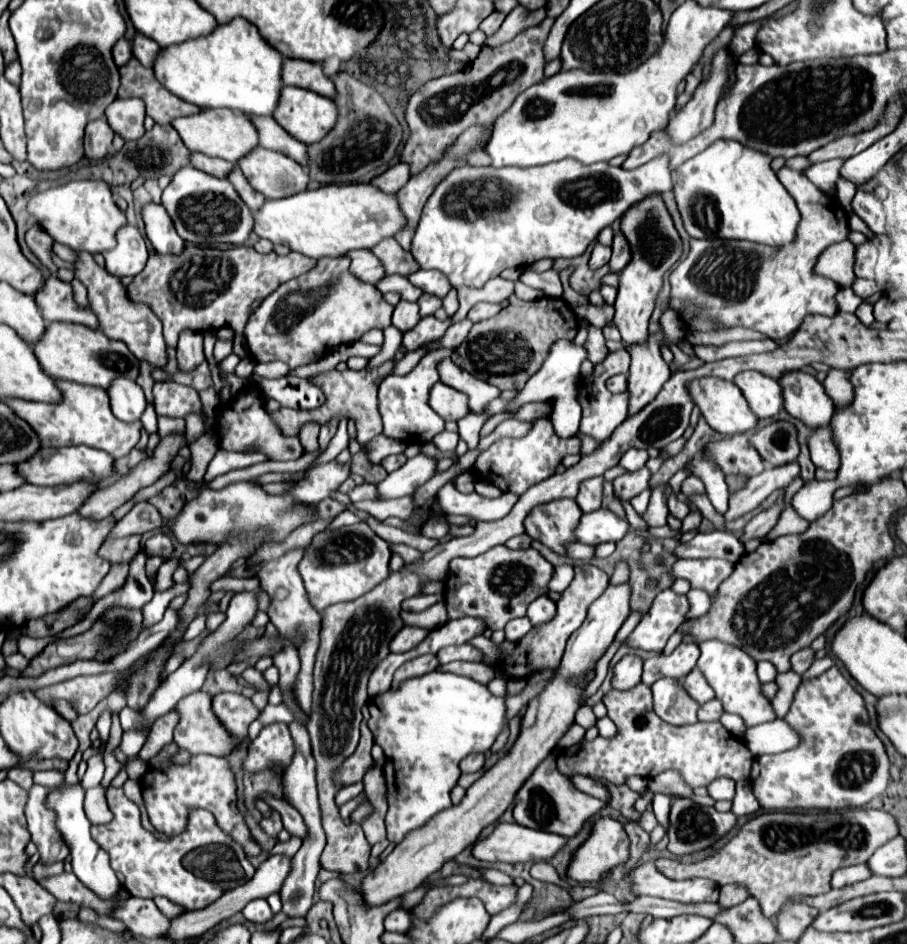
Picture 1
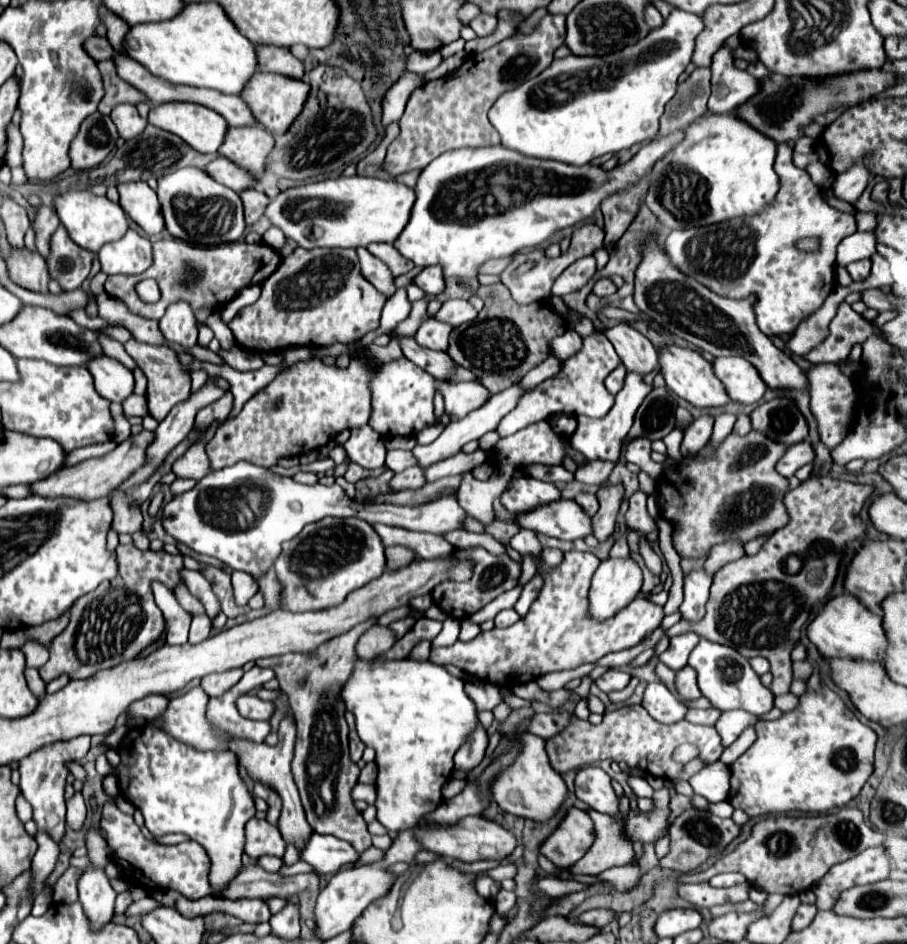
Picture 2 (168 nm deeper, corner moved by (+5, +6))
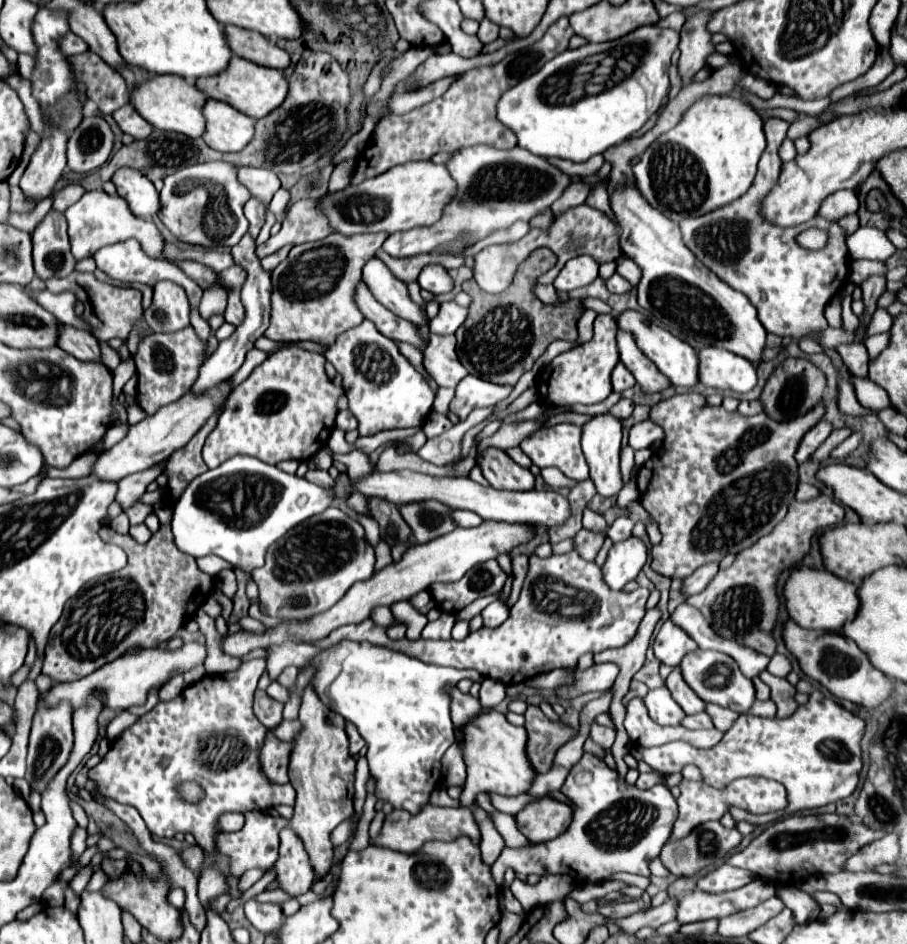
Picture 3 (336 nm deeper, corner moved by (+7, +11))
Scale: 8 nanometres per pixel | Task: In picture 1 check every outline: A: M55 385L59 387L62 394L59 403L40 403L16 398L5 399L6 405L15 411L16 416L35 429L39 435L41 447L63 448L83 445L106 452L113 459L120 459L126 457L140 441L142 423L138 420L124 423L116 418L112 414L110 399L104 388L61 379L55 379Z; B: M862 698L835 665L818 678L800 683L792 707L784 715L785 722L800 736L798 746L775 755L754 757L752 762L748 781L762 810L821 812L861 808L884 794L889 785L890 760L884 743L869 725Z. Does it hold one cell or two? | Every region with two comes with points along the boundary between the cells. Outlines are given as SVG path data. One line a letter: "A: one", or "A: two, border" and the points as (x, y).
A: one
B: one

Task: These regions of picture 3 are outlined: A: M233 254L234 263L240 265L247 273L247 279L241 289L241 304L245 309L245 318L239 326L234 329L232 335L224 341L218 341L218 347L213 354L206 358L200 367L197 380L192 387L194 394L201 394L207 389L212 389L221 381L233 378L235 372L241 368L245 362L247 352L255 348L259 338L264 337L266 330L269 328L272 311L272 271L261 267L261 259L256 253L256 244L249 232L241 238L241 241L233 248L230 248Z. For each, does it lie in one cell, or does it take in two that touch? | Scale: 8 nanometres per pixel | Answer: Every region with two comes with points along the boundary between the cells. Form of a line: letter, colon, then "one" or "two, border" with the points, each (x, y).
A: one

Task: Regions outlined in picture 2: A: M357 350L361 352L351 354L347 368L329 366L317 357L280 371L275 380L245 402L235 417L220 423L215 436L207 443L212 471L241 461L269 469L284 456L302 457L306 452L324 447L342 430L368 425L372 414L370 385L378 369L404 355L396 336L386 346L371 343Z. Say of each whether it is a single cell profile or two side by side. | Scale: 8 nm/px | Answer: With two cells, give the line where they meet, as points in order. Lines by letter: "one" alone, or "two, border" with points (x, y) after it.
A: one

